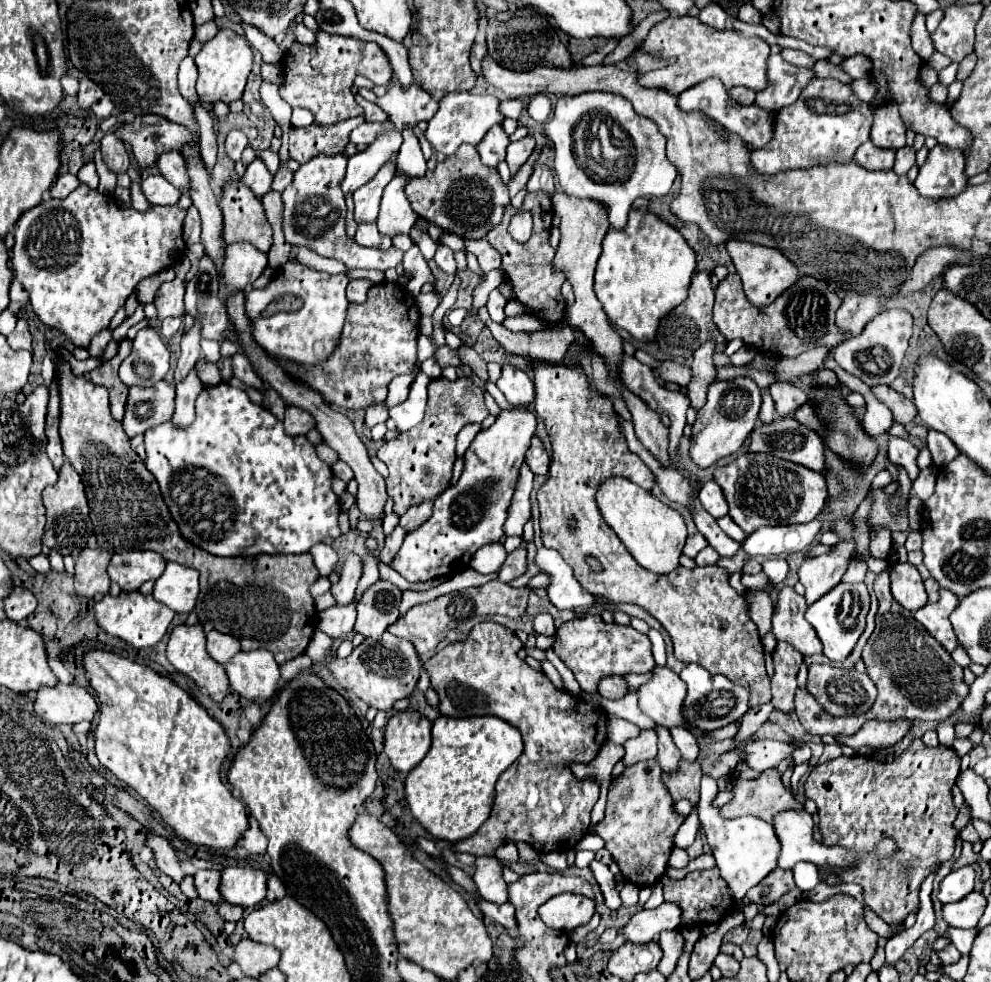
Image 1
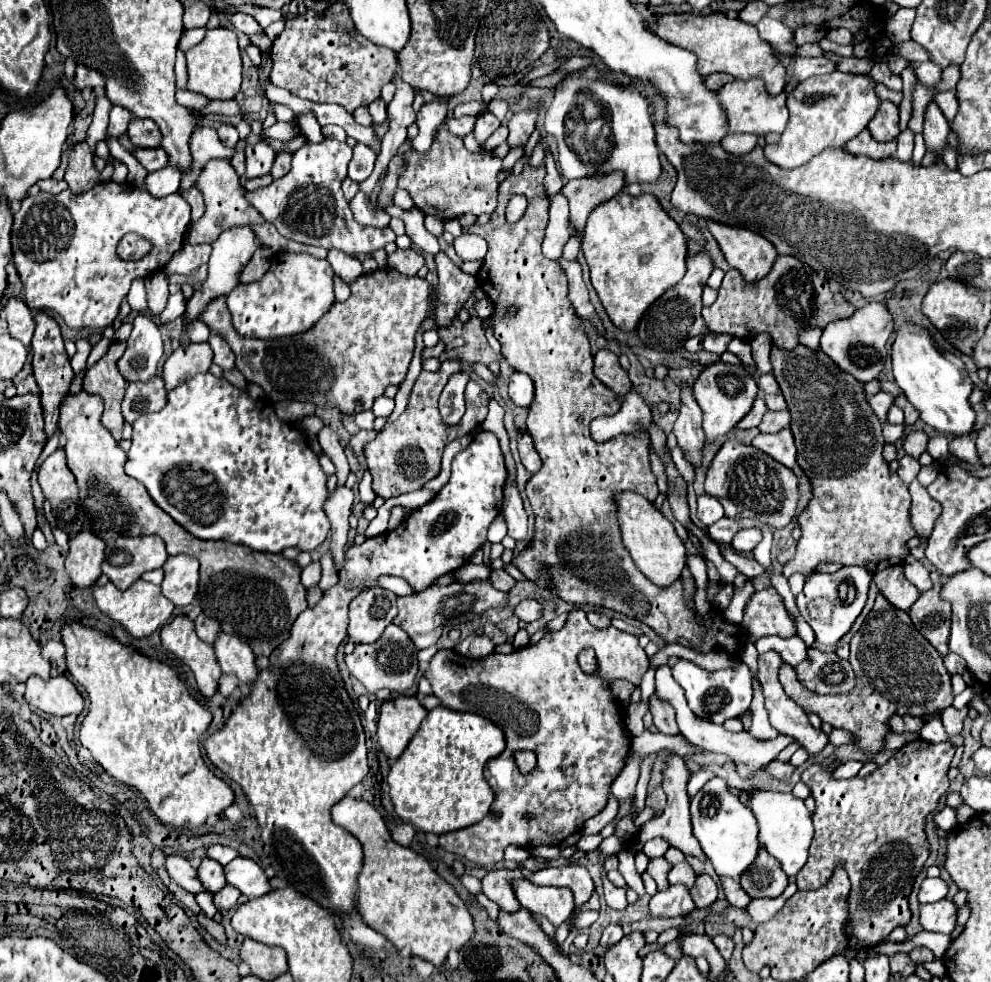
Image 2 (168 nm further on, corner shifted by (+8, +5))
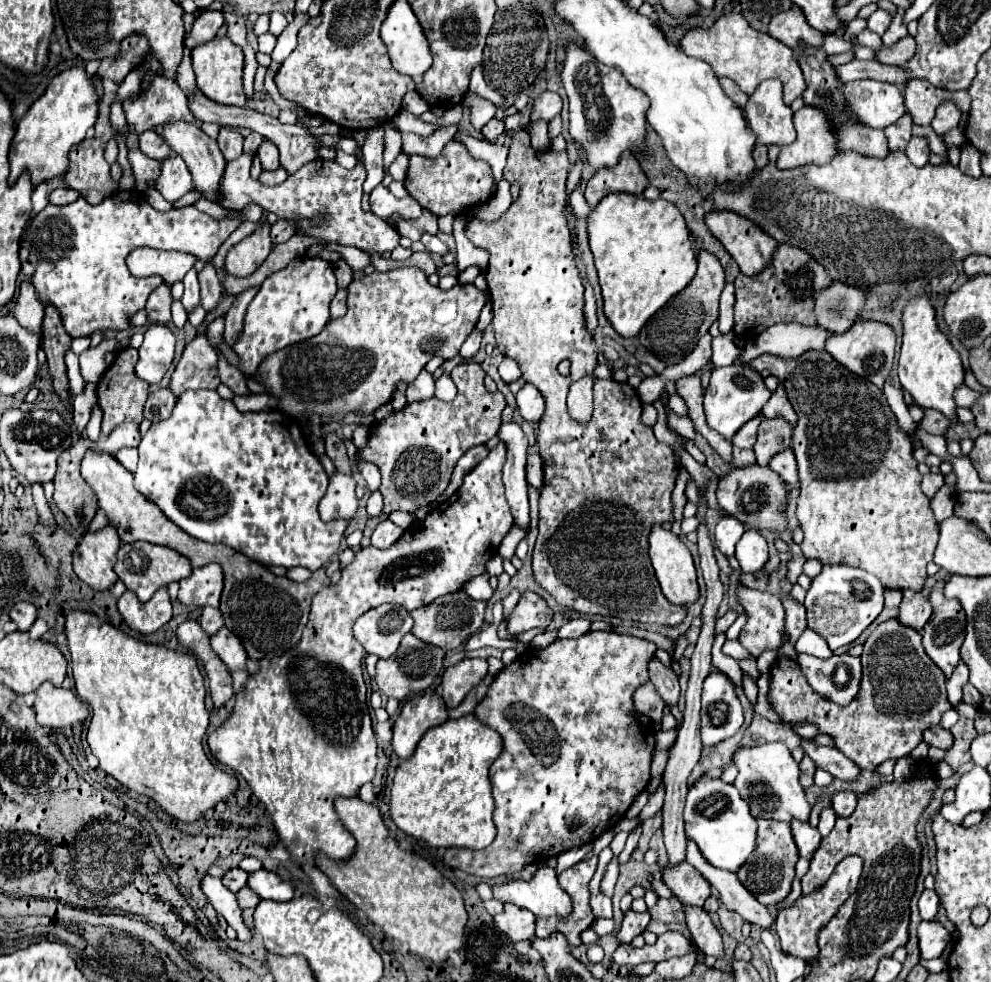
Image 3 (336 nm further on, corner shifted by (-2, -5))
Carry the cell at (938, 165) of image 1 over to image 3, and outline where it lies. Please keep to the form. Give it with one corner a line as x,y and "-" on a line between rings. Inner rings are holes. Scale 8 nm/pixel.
945,102
937,108
937,114
935,114
931,126
939,136
945,136
949,130
953,130
957,126
959,118
961,118
961,110
953,102

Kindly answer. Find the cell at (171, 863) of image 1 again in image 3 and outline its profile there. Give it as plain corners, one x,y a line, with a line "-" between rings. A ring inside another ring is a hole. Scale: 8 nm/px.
205,876
205,878
201,880
201,890
203,890
205,898
211,902
211,906
213,906
219,914
223,914
223,918
227,920
227,924
235,928
239,940
251,940
251,938
253,938
251,932
243,926
241,910
239,910
239,906
237,906
235,894
229,892
229,890
221,884
221,878

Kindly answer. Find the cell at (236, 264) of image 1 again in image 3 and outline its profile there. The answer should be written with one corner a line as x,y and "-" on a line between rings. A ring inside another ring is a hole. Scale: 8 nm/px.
263,222
263,226
257,232
243,238
239,244
235,244
229,250
225,270
233,276
245,278
263,264
263,260
269,256
271,248
273,248
273,242
269,238
269,224

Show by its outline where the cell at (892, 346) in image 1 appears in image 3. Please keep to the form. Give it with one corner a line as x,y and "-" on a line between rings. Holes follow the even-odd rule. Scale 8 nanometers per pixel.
857,320
845,334
833,334
829,336
825,350
847,370
851,370
857,376
867,378
877,388
883,388
891,364
893,364
893,350
895,350
895,332
887,322
875,322
875,320

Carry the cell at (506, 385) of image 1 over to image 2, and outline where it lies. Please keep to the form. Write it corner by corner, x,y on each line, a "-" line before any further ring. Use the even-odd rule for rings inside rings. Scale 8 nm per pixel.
513,372
509,380
509,398
513,400
515,406
529,408
533,402
533,382
529,380
527,374

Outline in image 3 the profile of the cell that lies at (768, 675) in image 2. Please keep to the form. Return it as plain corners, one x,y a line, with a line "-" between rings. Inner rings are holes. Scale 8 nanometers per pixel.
801,740
801,748
817,768
827,770
835,778
853,780
859,774
859,768
835,746
817,746
813,740

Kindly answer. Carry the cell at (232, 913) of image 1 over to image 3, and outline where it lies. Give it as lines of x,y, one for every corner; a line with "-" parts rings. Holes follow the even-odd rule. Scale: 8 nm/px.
241,888
237,894
237,904
241,906
241,910
245,910
245,908
255,908
257,904
259,904
259,898
257,898
257,894
251,890
251,888

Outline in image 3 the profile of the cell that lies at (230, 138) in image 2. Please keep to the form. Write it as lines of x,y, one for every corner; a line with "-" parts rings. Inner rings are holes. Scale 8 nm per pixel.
221,128
217,144
219,144
219,150
223,152
227,162
235,160
243,154
243,136
233,128

